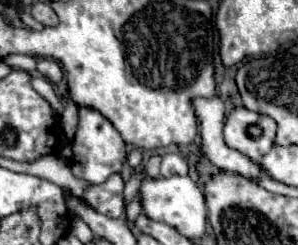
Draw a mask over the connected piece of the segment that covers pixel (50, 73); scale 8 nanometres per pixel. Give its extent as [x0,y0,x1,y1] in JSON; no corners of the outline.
[37,60,63,82]

